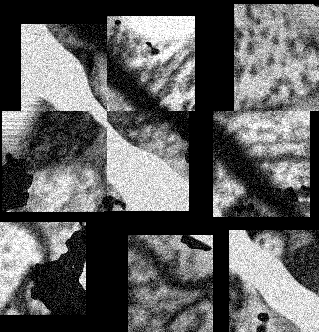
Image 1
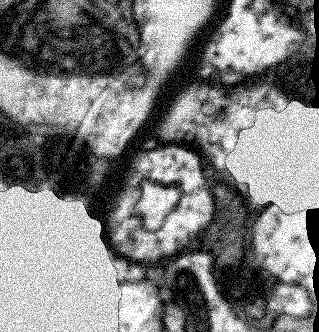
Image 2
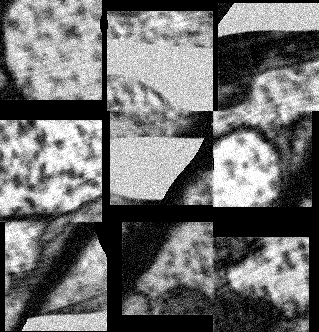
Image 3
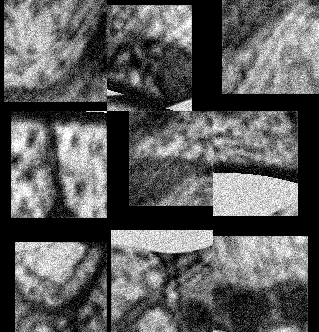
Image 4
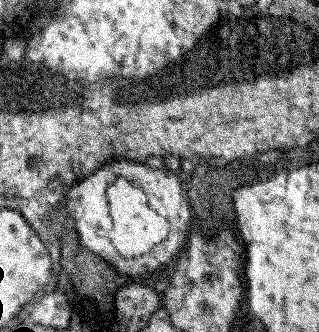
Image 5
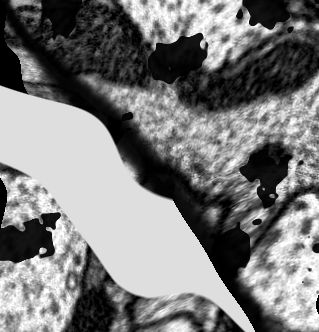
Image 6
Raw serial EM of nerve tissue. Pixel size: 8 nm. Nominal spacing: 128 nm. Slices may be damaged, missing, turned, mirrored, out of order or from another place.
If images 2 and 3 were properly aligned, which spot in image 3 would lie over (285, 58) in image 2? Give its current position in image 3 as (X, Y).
(238, 298)

